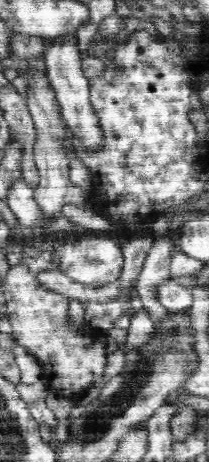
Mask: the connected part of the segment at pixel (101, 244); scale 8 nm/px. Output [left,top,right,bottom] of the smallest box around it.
[53,230,123,287]

